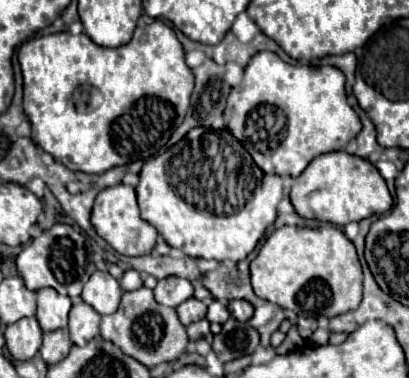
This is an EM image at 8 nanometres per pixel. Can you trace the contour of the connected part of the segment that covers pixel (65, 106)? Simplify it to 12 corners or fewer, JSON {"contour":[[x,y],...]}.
{"contour":[[175,31],[25,41],[31,139],[83,173],[145,161],[193,93]]}

